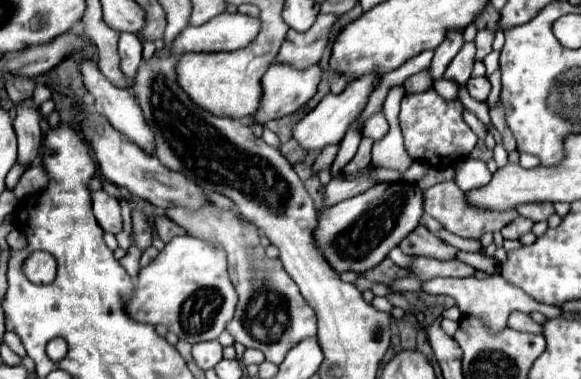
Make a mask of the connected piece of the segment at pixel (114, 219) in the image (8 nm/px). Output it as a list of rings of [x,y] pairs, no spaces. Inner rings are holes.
[[[93,191],[93,213],[99,221],[99,225],[103,227],[103,231],[107,233],[121,233],[123,231],[123,219],[121,219],[121,209],[119,209],[119,201],[111,195],[107,195],[105,191]]]

